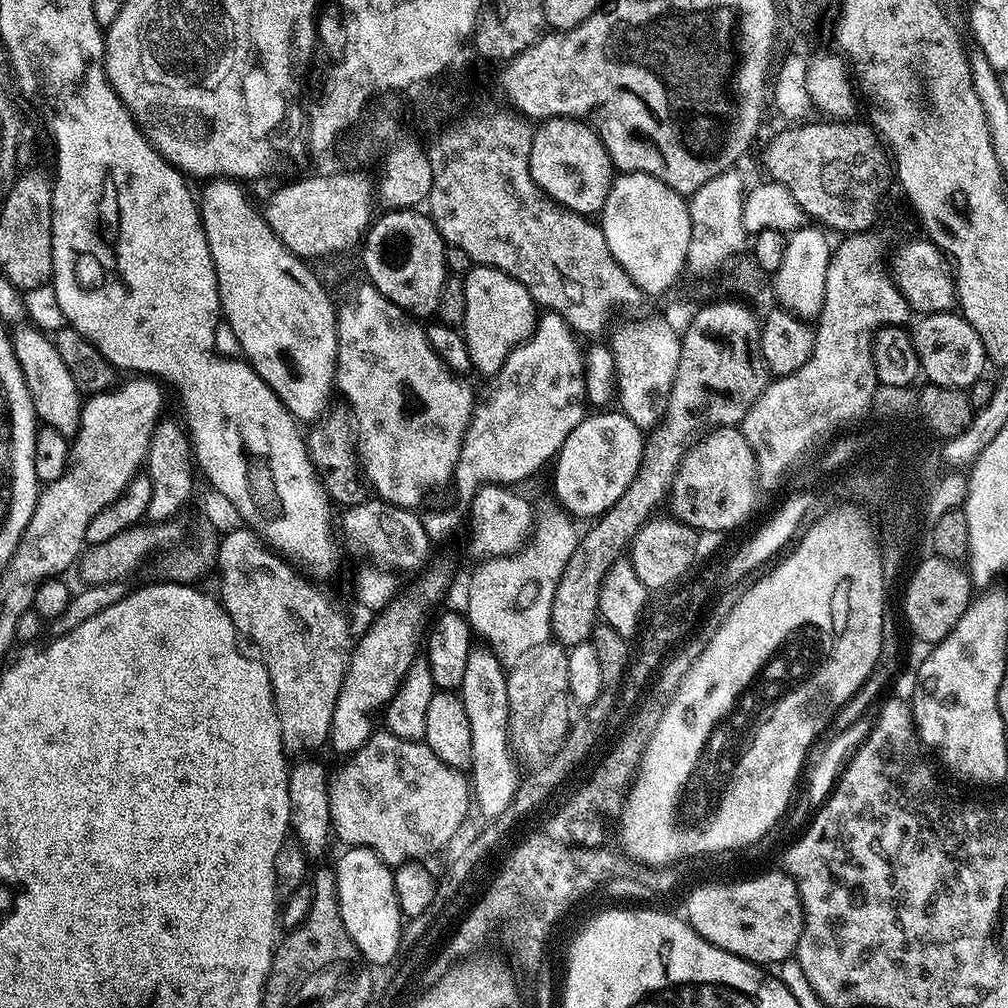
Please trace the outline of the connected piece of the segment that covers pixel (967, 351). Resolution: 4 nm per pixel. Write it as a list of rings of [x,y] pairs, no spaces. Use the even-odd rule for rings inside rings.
[[[951,310],[928,314],[918,321],[911,331],[912,340],[920,358],[921,371],[929,383],[966,390],[985,375],[984,370],[988,367],[985,346],[978,332],[960,313]]]

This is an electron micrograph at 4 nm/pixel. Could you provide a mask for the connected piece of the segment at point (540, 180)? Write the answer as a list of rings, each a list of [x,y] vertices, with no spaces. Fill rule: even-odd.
[[[554,116],[539,125],[532,133],[530,146],[530,174],[534,182],[553,203],[568,208],[579,216],[595,217],[603,210],[607,195],[610,194],[614,169],[606,146],[600,135],[583,120],[571,120],[568,116]]]

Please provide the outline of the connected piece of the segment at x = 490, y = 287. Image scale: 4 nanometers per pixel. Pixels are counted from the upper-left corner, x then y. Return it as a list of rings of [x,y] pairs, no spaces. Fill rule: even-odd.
[[[477,264],[462,278],[466,286],[466,318],[462,325],[466,350],[470,354],[470,362],[475,371],[480,371],[485,378],[496,376],[502,370],[506,358],[520,344],[524,344],[536,331],[536,321],[538,319],[538,305],[532,299],[530,290],[522,286],[510,274],[506,274],[497,268],[491,268],[485,264]]]

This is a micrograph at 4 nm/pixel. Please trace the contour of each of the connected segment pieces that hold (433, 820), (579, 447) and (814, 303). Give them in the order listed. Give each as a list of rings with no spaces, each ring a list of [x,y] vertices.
[[[377,730],[372,733],[370,739],[362,745],[359,750],[349,757],[348,765],[345,766],[344,772],[336,775],[331,779],[328,786],[328,797],[330,798],[330,818],[332,819],[331,831],[341,840],[341,845],[351,846],[353,848],[370,848],[382,858],[382,862],[389,866],[399,866],[409,862],[427,861],[427,856],[432,856],[435,852],[443,853],[450,838],[453,838],[458,826],[470,814],[470,780],[461,769],[446,766],[434,750],[430,750],[428,745],[415,740],[403,740],[395,736],[393,732],[387,730]]]
[[[604,410],[587,415],[583,422],[570,432],[555,457],[554,492],[562,504],[561,509],[573,517],[592,520],[601,516],[628,490],[641,466],[646,443],[643,429],[631,422],[623,412],[614,411]]]
[[[812,227],[797,228],[788,236],[786,258],[782,258],[782,266],[774,273],[775,299],[801,318],[815,318],[822,310],[826,294],[826,270],[834,251],[833,241],[828,241],[829,233],[823,227]]]

